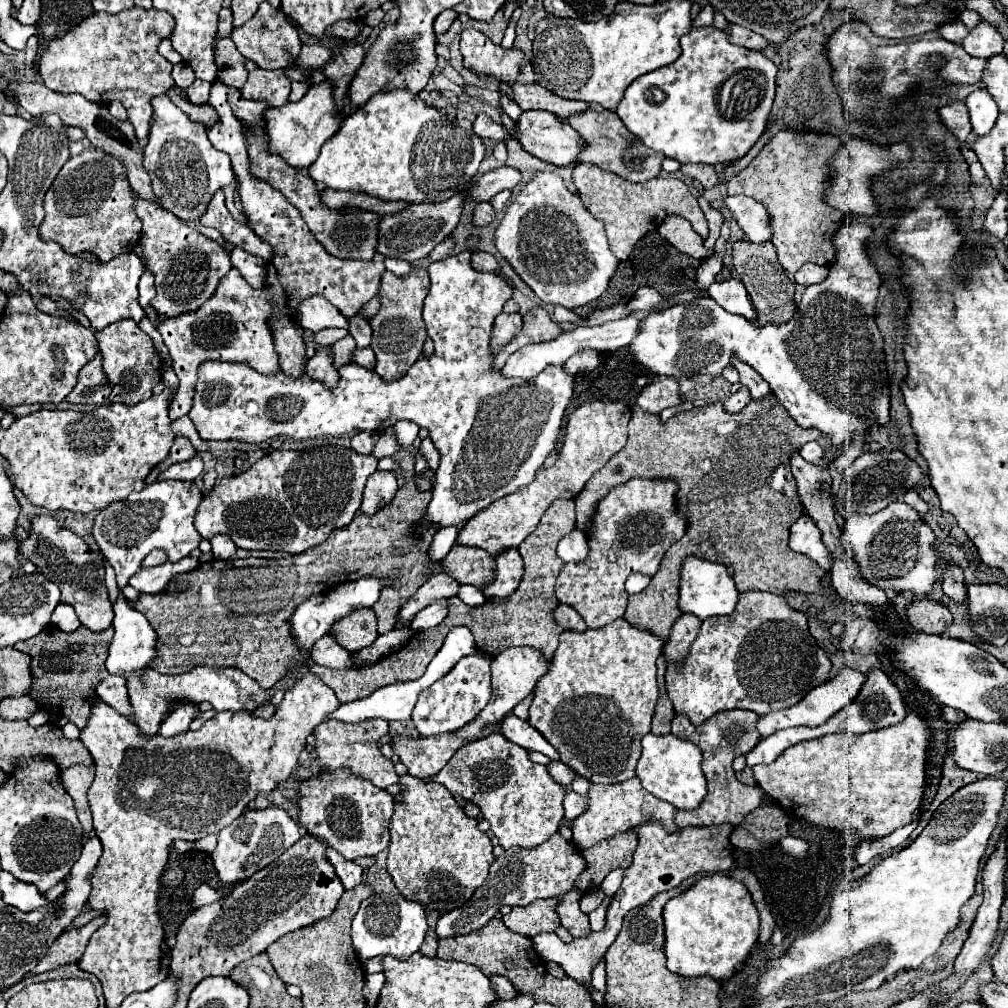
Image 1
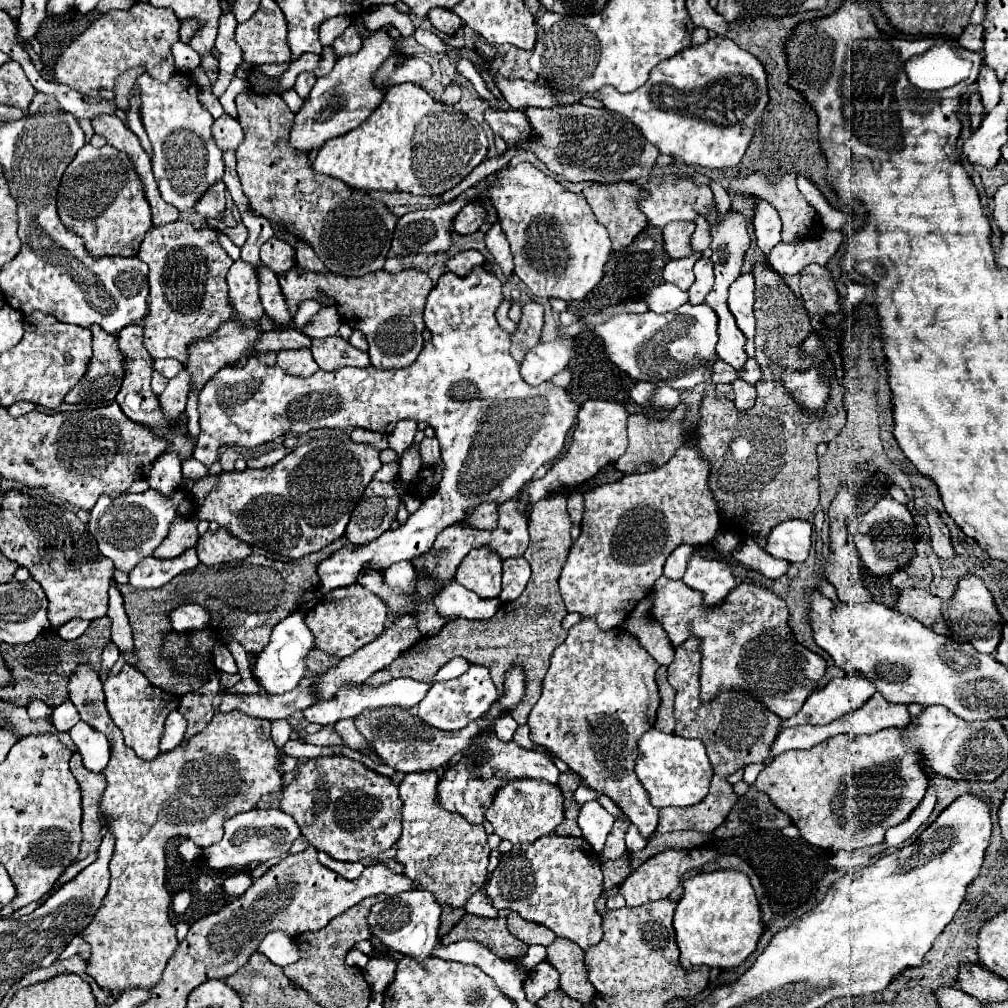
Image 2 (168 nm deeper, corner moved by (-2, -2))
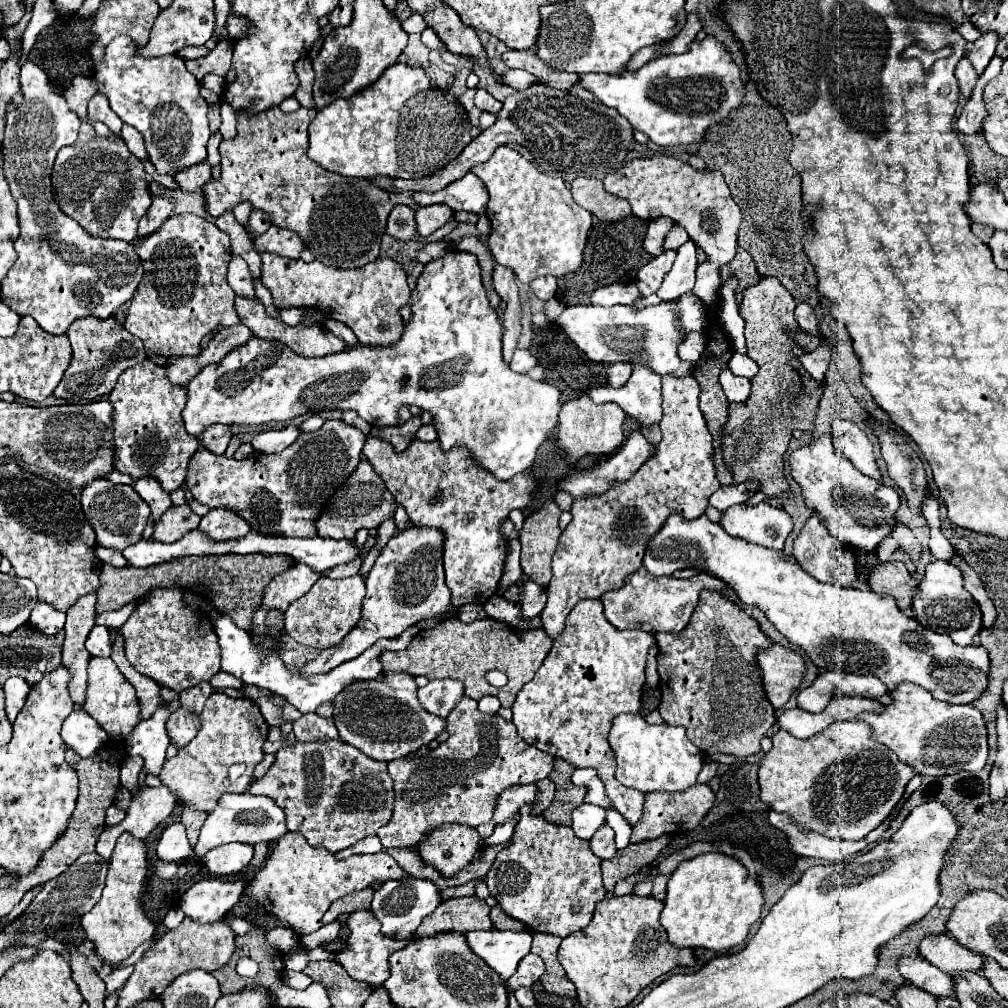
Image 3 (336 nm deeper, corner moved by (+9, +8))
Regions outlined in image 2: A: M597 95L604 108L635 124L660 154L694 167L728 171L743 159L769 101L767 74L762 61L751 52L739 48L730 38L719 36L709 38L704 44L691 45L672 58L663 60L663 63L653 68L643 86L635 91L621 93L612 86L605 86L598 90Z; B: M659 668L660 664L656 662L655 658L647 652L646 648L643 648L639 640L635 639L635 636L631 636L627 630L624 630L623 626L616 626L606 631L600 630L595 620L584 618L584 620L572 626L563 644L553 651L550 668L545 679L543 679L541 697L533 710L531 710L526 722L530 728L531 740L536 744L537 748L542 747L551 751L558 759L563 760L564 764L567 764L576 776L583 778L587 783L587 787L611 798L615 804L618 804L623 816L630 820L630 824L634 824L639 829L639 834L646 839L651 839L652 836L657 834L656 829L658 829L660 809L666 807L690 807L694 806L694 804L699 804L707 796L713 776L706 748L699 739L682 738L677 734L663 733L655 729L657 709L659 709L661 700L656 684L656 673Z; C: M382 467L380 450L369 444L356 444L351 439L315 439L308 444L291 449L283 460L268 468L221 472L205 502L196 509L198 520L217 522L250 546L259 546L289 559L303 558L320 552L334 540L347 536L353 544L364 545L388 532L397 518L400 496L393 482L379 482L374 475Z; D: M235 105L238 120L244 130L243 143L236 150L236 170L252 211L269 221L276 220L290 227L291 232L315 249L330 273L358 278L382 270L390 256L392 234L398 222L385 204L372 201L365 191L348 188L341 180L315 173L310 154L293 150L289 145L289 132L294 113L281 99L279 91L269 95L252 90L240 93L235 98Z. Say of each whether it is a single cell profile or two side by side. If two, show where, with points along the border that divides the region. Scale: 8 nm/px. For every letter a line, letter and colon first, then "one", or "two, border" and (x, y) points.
A: one
B: two, border (654, 727), (650, 727), (638, 739), (634, 773), (650, 803), (659, 809)
C: two, border (374, 479), (364, 488), (360, 499), (350, 514), (344, 534)
D: one

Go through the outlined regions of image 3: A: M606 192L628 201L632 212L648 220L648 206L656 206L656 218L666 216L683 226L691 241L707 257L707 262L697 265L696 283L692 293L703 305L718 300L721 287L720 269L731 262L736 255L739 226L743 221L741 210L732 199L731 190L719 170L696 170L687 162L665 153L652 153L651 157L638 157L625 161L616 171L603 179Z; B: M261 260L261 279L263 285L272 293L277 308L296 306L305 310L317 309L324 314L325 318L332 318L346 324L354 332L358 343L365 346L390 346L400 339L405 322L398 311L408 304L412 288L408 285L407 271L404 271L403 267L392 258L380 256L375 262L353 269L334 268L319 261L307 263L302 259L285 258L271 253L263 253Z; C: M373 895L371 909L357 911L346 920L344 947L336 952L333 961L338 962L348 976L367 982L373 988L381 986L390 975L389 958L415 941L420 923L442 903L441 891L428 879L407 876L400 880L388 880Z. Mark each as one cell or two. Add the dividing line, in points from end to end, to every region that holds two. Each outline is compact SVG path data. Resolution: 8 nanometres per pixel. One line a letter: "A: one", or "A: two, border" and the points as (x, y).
A: one
B: one
C: two, border (371, 909), (371, 912), (380, 923), (380, 931), (382, 933), (399, 938), (407, 943)

